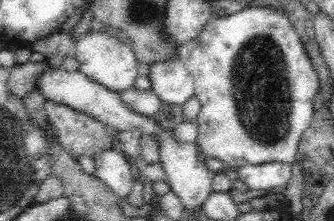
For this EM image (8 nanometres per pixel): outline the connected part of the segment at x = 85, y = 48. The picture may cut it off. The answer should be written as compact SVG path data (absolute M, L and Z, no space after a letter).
M105 28L97 32L89 32L81 39L77 39L75 43L74 55L79 62L79 71L88 75L93 81L100 83L116 92L134 87L137 75L137 65L134 51L129 45L125 45L123 41L119 41L117 37L109 35Z

